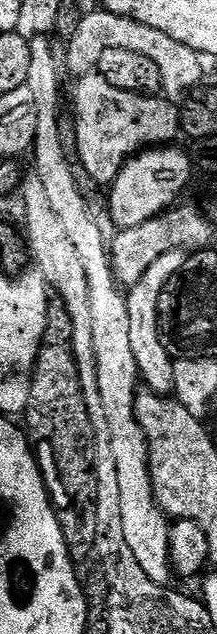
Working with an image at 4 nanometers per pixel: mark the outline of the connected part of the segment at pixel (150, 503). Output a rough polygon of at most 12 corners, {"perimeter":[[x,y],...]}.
{"perimeter":[[31,40],[33,170],[88,277],[125,541],[167,585],[171,523],[135,414],[127,295],[61,150],[61,68]]}

